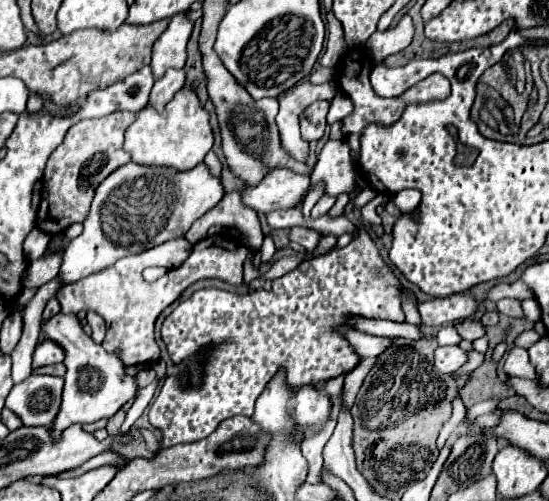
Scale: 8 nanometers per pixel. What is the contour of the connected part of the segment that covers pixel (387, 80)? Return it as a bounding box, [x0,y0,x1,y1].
[370,58,441,96]

